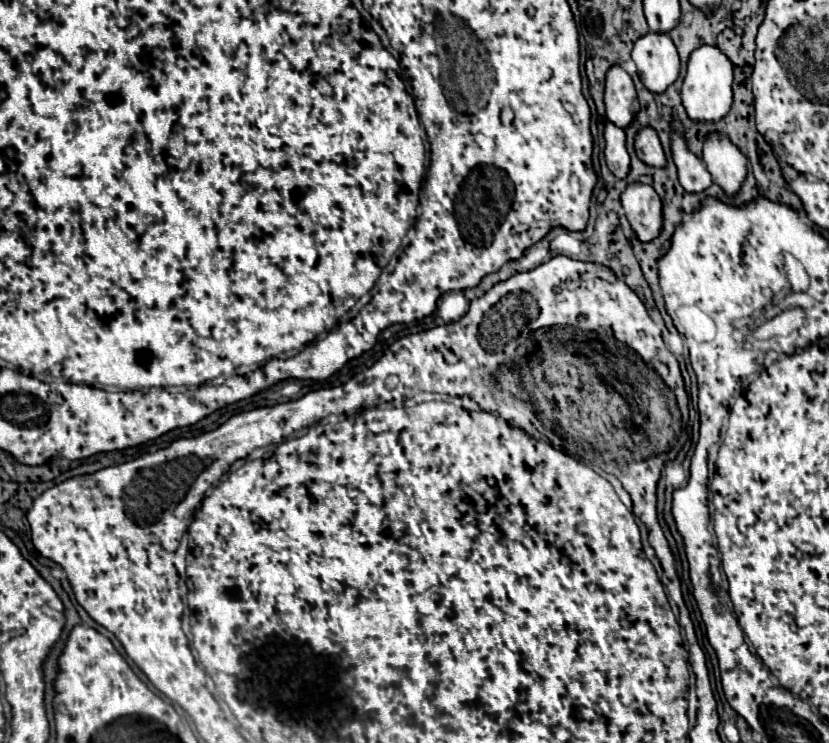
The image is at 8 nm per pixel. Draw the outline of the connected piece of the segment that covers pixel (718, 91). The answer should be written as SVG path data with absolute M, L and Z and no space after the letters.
M702 46L692 52L688 60L688 72L682 84L682 104L692 122L718 122L732 106L732 64L730 60L712 46Z

